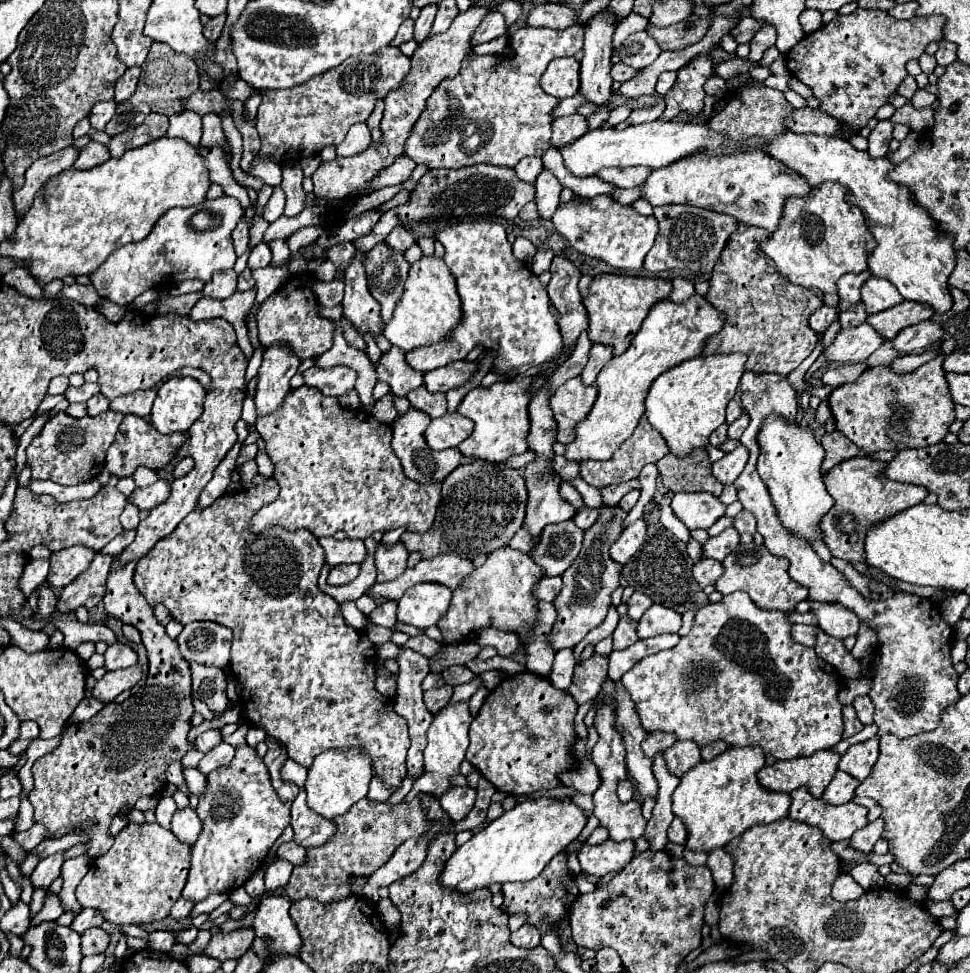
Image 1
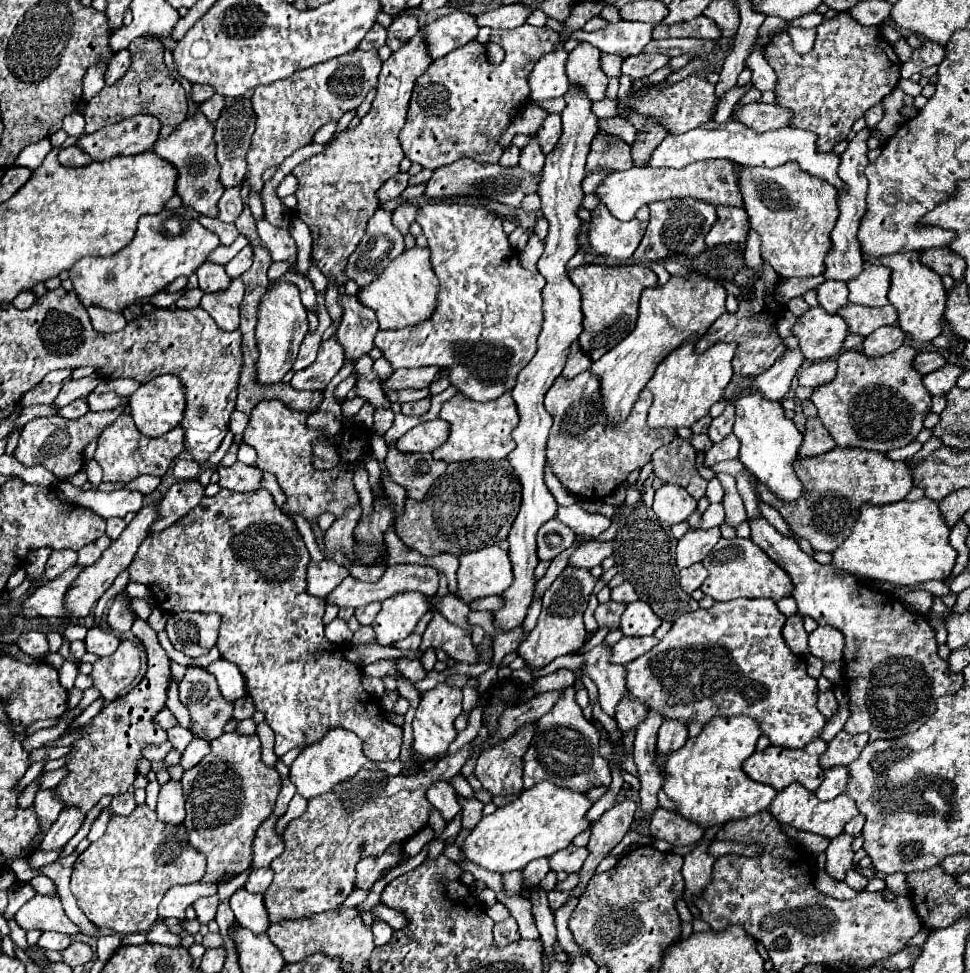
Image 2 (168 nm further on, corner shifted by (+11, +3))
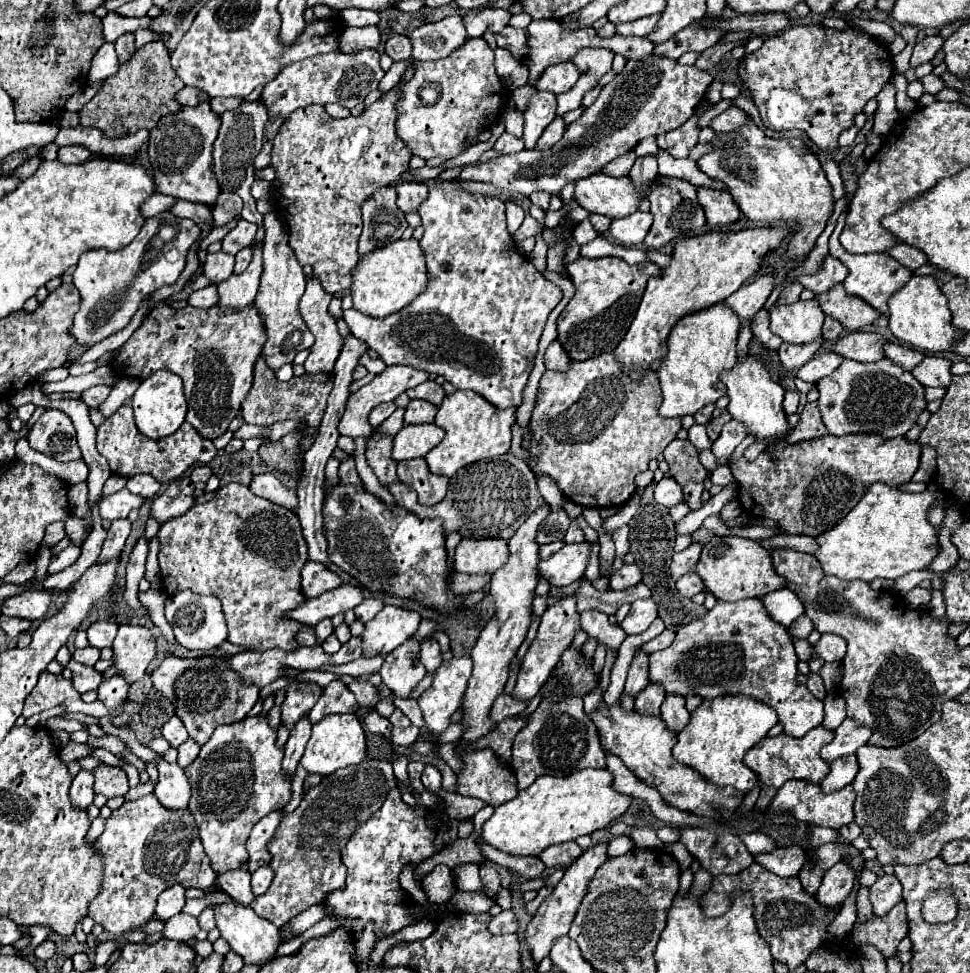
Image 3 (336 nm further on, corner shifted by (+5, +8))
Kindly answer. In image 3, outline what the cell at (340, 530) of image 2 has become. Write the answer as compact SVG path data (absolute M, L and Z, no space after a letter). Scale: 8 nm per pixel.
M349 456L347 460L341 462L341 466L339 466L339 478L343 480L343 484L359 486L361 478L359 478L359 474L357 474L357 470L355 470L355 460L353 460L353 456Z

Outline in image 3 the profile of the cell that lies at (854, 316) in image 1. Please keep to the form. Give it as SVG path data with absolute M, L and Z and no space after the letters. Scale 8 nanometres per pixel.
M827 256L821 272L817 272L813 276L799 276L799 282L807 290L813 290L815 294L825 294L833 286L843 284L845 278L847 278L847 274L849 274L849 270L841 264L841 260L837 260L833 256Z

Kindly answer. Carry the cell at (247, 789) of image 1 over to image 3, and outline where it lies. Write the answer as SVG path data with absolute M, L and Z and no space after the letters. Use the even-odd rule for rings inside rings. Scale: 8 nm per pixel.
M265 716L243 718L241 722L219 726L211 740L201 746L195 762L185 768L191 784L189 812L195 816L199 838L217 874L237 870L249 860L245 842L251 828L271 810L283 808L291 798L291 780L281 774L283 748L275 746L275 738L277 734L269 728ZM249 762L253 770L251 788Z

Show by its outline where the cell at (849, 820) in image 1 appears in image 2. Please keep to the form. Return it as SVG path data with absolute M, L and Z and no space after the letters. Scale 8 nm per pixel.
M791 783L789 787L785 787L783 791L779 791L773 799L773 803L769 805L769 813L779 821L779 823L787 823L799 831L807 831L807 833L815 833L821 835L825 839L835 839L837 835L843 833L845 823L849 823L859 811L853 803L853 799L849 799L847 793L841 793L839 797L831 799L831 801L819 801L815 797L815 793L807 791L801 783Z

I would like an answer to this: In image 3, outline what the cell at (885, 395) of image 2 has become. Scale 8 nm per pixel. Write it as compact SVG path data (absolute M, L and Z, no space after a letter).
M883 358L873 364L843 360L841 366L827 378L817 382L819 412L833 436L843 434L879 434L883 438L905 436L925 410L925 388L907 370Z

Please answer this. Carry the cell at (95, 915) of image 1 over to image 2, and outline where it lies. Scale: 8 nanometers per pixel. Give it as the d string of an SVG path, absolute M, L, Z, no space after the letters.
M47 931L39 937L37 945L41 949L47 949L47 951L63 951L71 945L71 937L65 935L65 933L55 933L55 931Z

